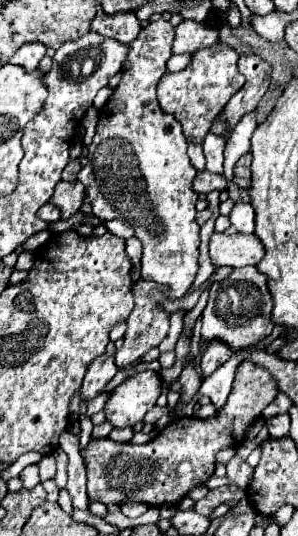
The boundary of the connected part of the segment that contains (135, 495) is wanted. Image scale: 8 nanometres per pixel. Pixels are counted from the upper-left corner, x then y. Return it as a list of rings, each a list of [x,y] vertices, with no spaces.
[[[245,360],[237,368],[225,408],[213,418],[175,418],[157,438],[139,446],[113,442],[109,438],[93,438],[83,452],[89,500],[101,500],[103,504],[143,502],[149,506],[175,506],[191,488],[205,484],[213,476],[215,454],[221,448],[243,444],[247,428],[261,416],[277,394],[279,388],[275,378],[259,364]]]

